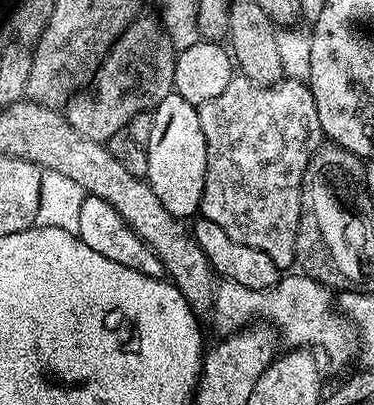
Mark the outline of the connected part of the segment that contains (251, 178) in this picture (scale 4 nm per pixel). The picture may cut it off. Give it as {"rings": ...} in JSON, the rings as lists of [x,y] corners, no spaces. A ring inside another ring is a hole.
{"rings":[[[236,77],[216,101],[208,101],[198,108],[198,116],[208,149],[206,192],[201,214],[208,221],[216,221],[232,241],[268,253],[278,268],[293,268],[298,226],[302,220],[302,185],[306,172],[310,170],[310,159],[324,142],[320,113],[309,86],[294,78],[283,78],[280,85],[263,85]]]}

